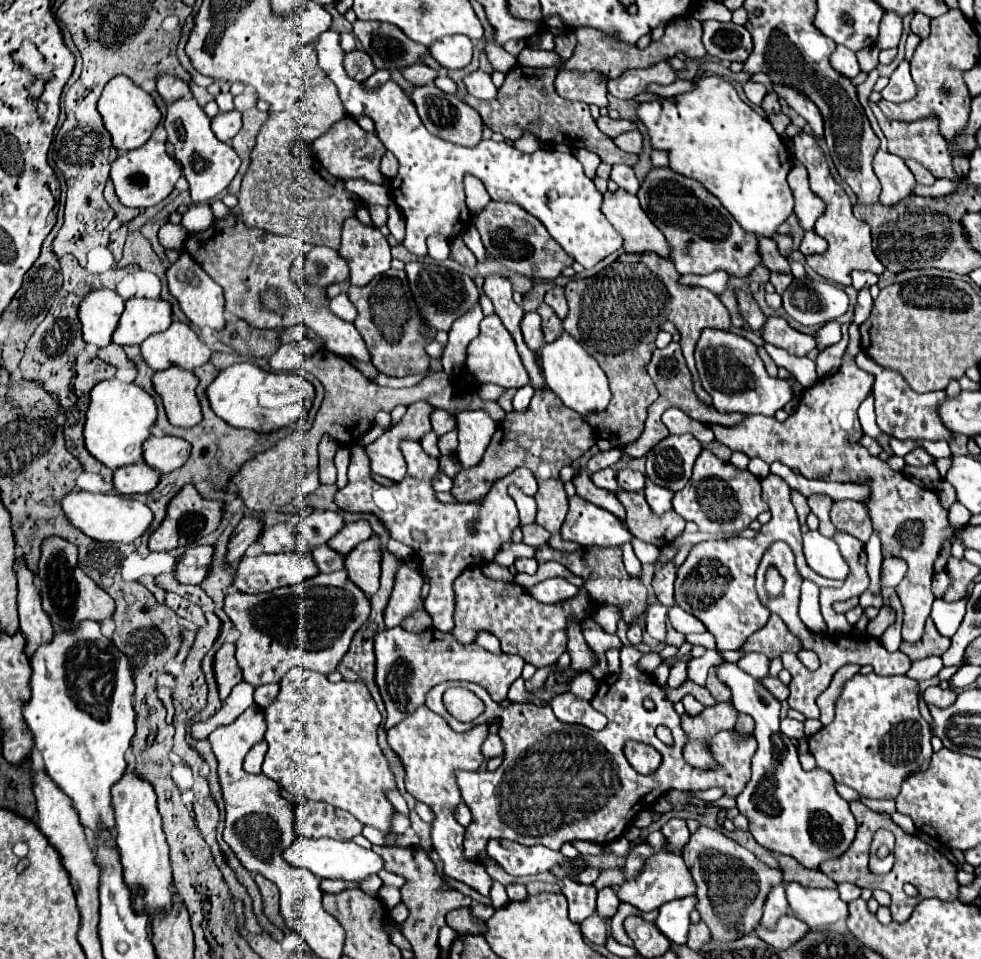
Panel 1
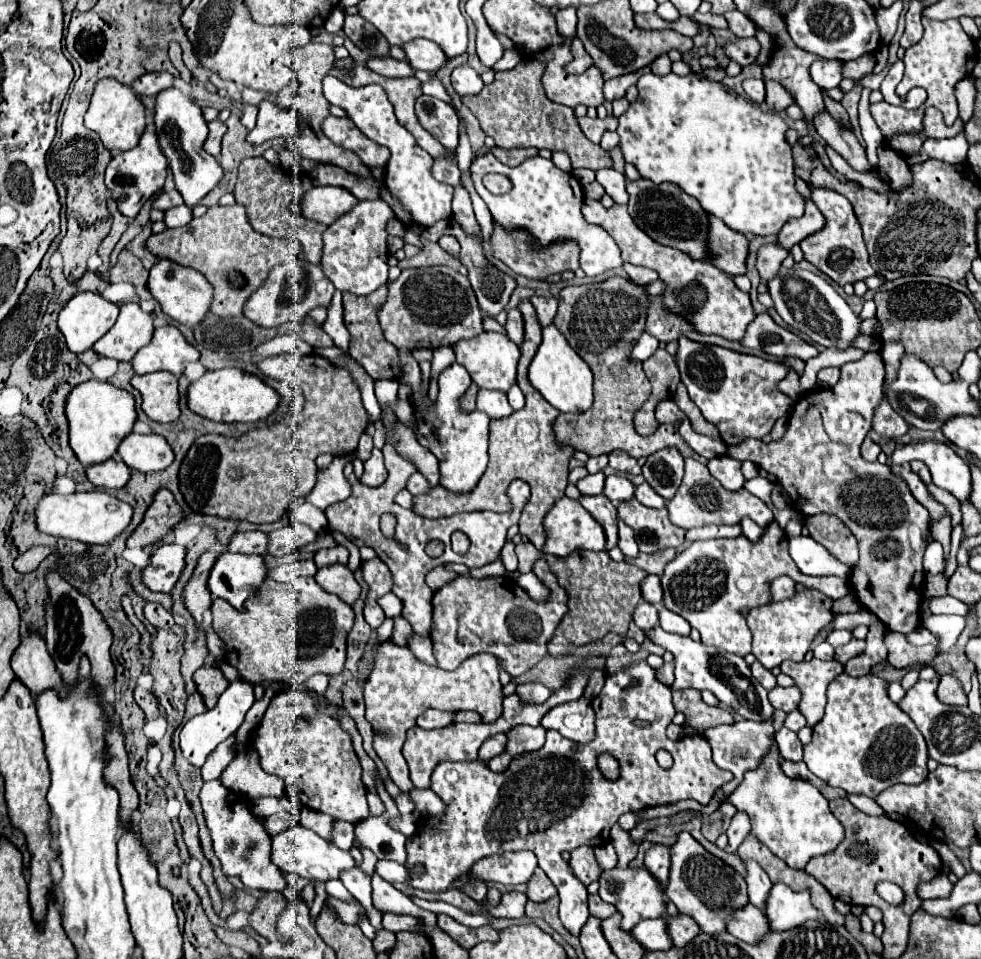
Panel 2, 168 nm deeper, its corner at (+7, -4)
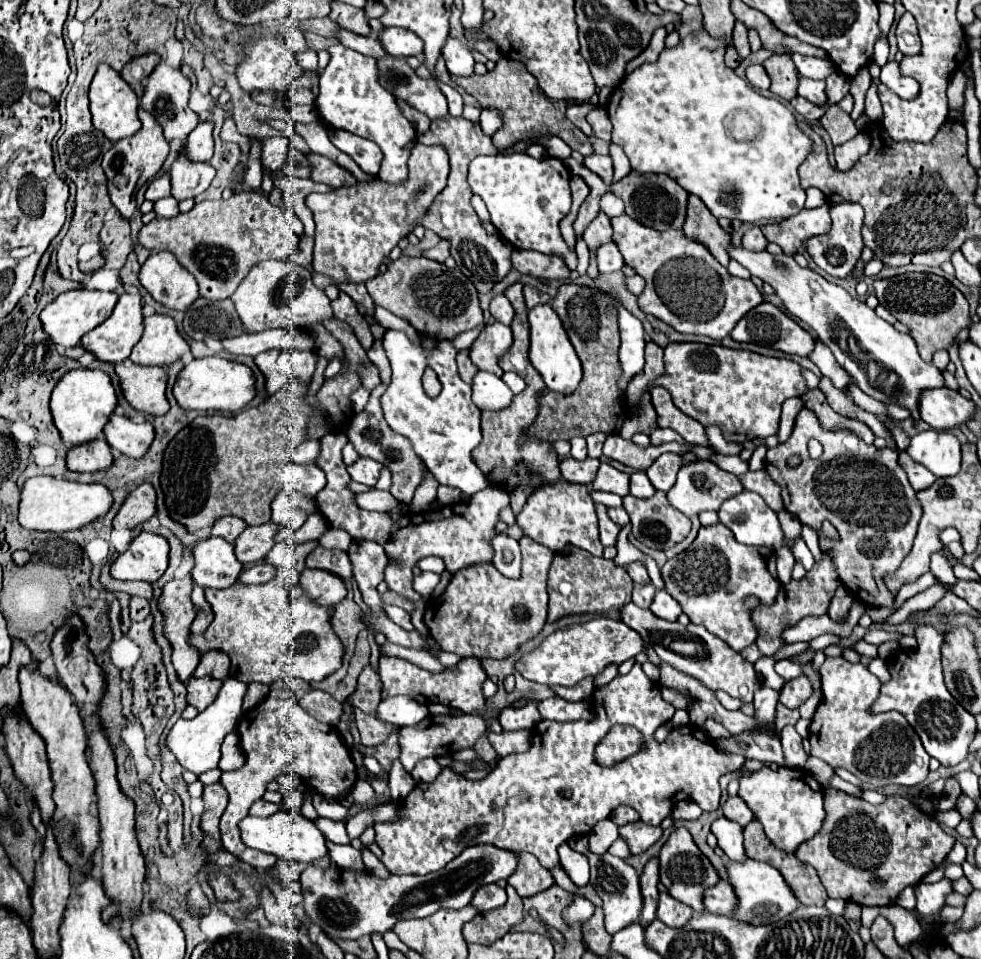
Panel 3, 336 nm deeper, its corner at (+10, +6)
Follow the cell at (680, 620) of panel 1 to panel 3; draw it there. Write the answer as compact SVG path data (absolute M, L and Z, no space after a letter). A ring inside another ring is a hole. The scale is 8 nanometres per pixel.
M658 590L658 592L656 592L650 610L652 610L658 618L664 618L664 620L668 620L668 622L678 620L678 616L682 614L680 604L678 604L670 594L666 594L666 590Z

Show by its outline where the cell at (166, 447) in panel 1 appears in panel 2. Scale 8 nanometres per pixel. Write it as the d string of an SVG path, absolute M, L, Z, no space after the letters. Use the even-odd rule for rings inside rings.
M129 434L119 444L117 454L121 460L131 468L139 472L155 472L163 470L171 464L173 452L167 440L157 434Z

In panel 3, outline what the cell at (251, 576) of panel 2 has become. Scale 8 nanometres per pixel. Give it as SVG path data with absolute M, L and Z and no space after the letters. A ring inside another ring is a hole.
M210 536L194 546L192 580L202 588L234 586L242 574L242 562L234 554L234 546L222 538Z

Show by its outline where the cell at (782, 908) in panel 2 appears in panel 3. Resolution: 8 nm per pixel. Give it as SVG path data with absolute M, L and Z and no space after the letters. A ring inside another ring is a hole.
M748 860L748 862L728 862L726 868L738 896L738 910L734 912L736 920L748 924L774 924L792 914L792 910L800 906L800 900L796 898L796 894L792 894L792 888L784 882L780 870L776 870L774 866L768 866L766 862Z

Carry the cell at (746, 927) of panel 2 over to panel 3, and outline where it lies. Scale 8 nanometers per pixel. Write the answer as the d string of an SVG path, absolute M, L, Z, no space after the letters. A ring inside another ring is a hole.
M720 880L714 888L706 890L704 906L710 914L732 916L732 910L736 910L736 894L732 890L732 884L728 880Z

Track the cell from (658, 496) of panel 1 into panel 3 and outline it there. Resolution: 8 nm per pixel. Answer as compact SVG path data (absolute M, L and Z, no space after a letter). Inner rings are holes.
M634 472L630 476L630 494L636 498L650 498L654 496L656 488L650 484L646 472Z

